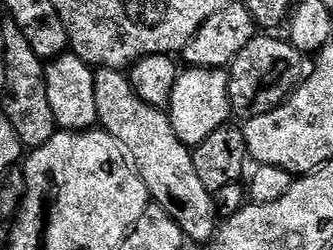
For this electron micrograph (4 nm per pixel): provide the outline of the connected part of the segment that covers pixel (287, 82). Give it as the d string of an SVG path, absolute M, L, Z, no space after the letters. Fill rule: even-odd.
M274 35L255 36L254 41L248 43L248 47L244 47L244 51L240 51L240 55L236 55L236 59L228 66L228 76L230 78L228 95L230 96L231 114L235 118L242 117L241 119L249 119L264 115L278 105L285 103L286 98L306 80L308 76L308 65L306 69L306 61L307 58L304 54L292 48L289 40L282 39L282 41L277 41Z

